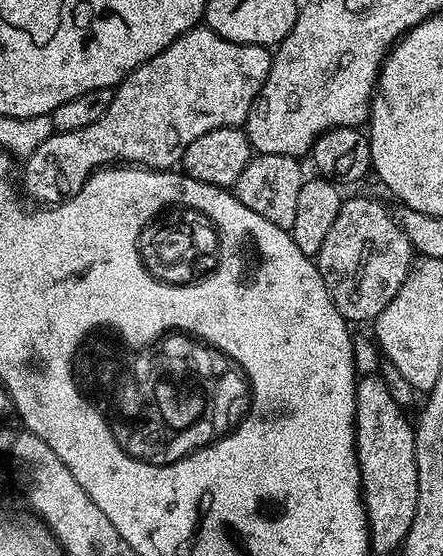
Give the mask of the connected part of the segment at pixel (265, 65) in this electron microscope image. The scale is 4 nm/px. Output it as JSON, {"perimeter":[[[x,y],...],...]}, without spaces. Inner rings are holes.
{"perimeter":[[[206,26],[192,28],[170,42],[170,46],[162,50],[162,54],[147,60],[117,84],[112,94],[110,110],[106,110],[106,114],[102,114],[102,118],[98,118],[94,126],[55,133],[46,138],[46,142],[42,142],[42,146],[38,146],[34,154],[26,157],[23,161],[23,191],[28,191],[36,199],[37,205],[51,206],[63,204],[65,200],[75,197],[98,168],[120,165],[175,169],[183,161],[186,146],[190,146],[194,138],[202,138],[202,134],[210,134],[210,130],[243,125],[250,114],[254,98],[258,98],[270,74],[271,65],[272,52],[269,49],[257,44],[230,42]]]}

